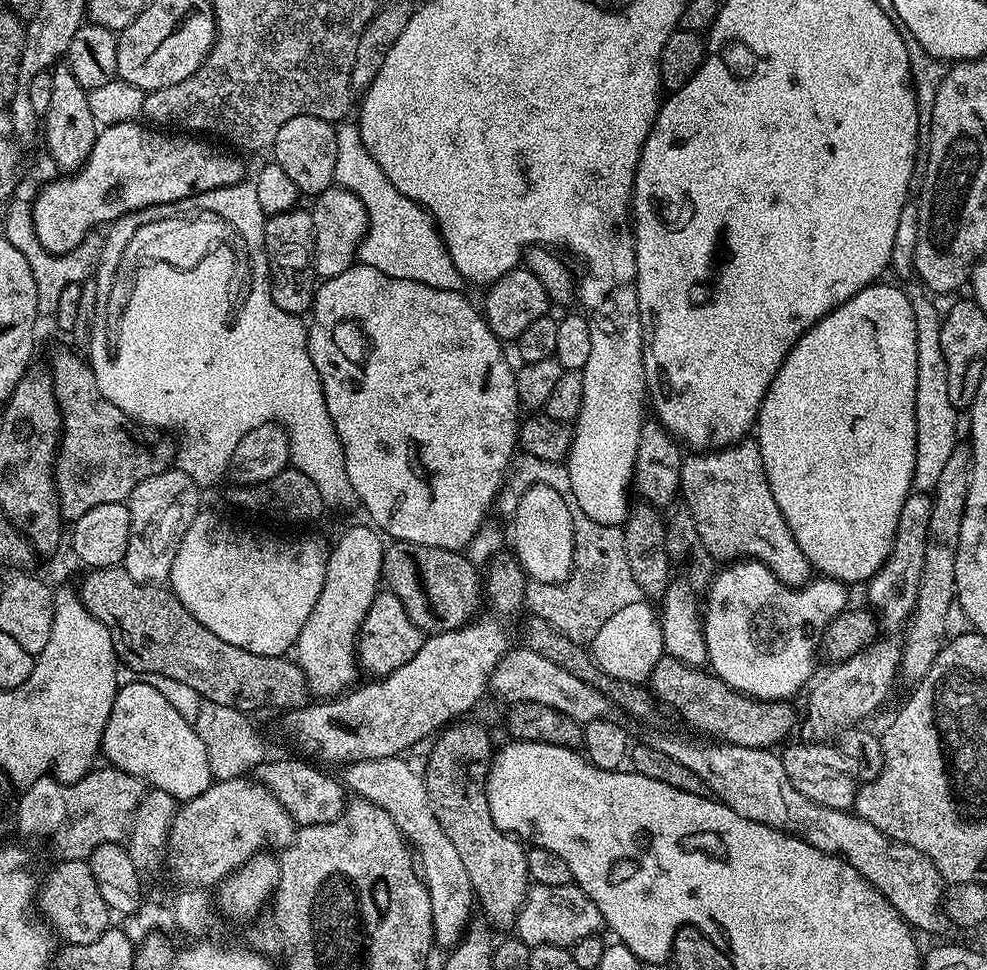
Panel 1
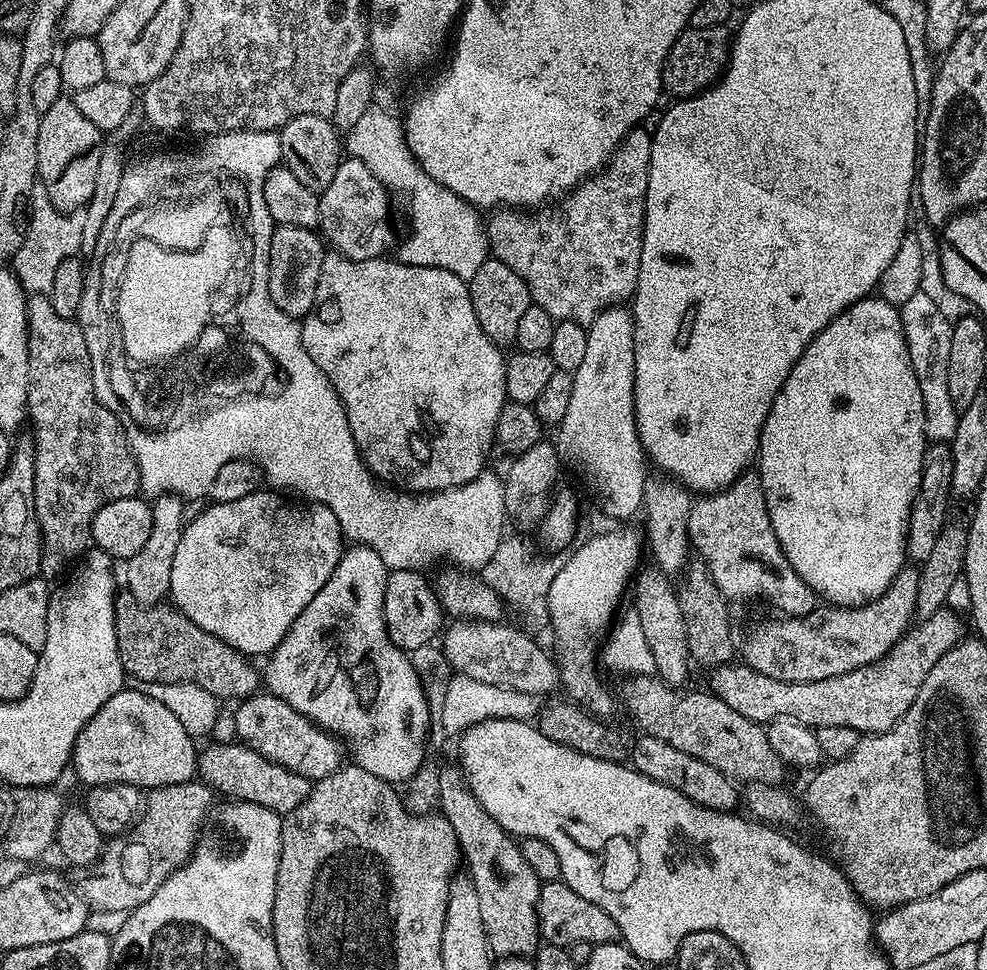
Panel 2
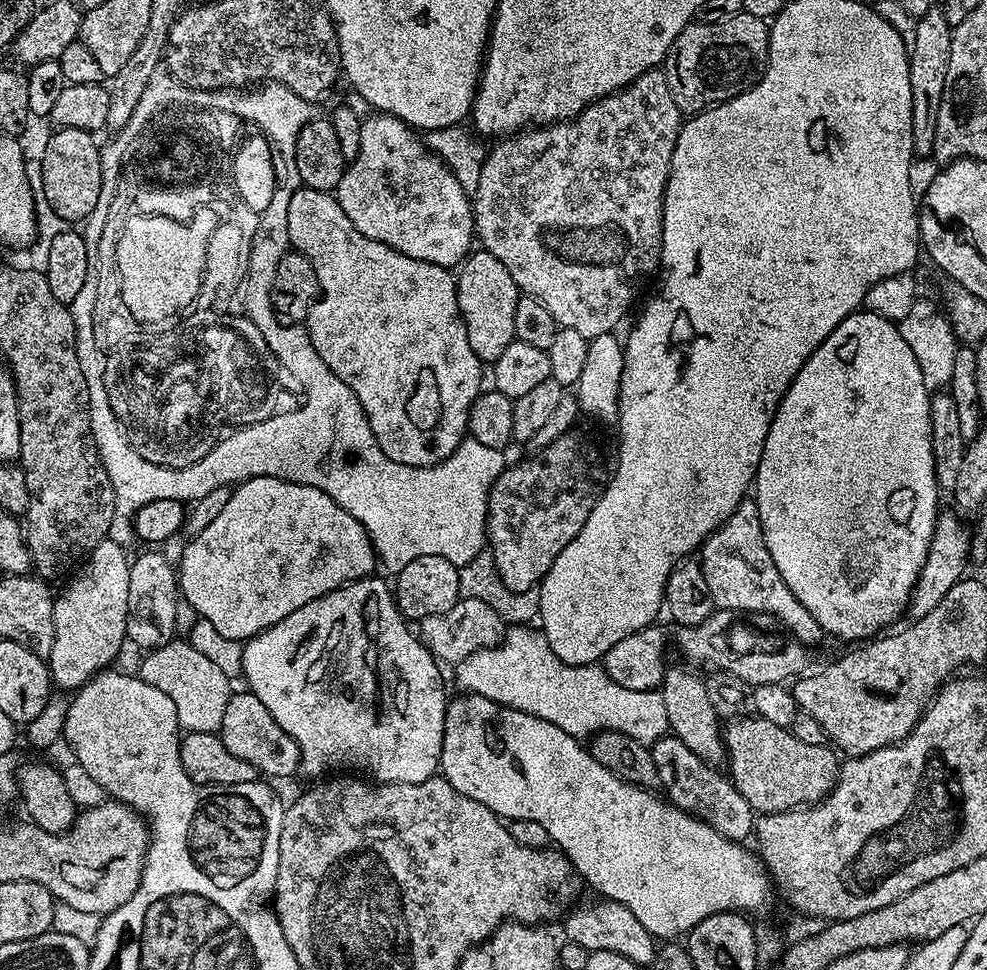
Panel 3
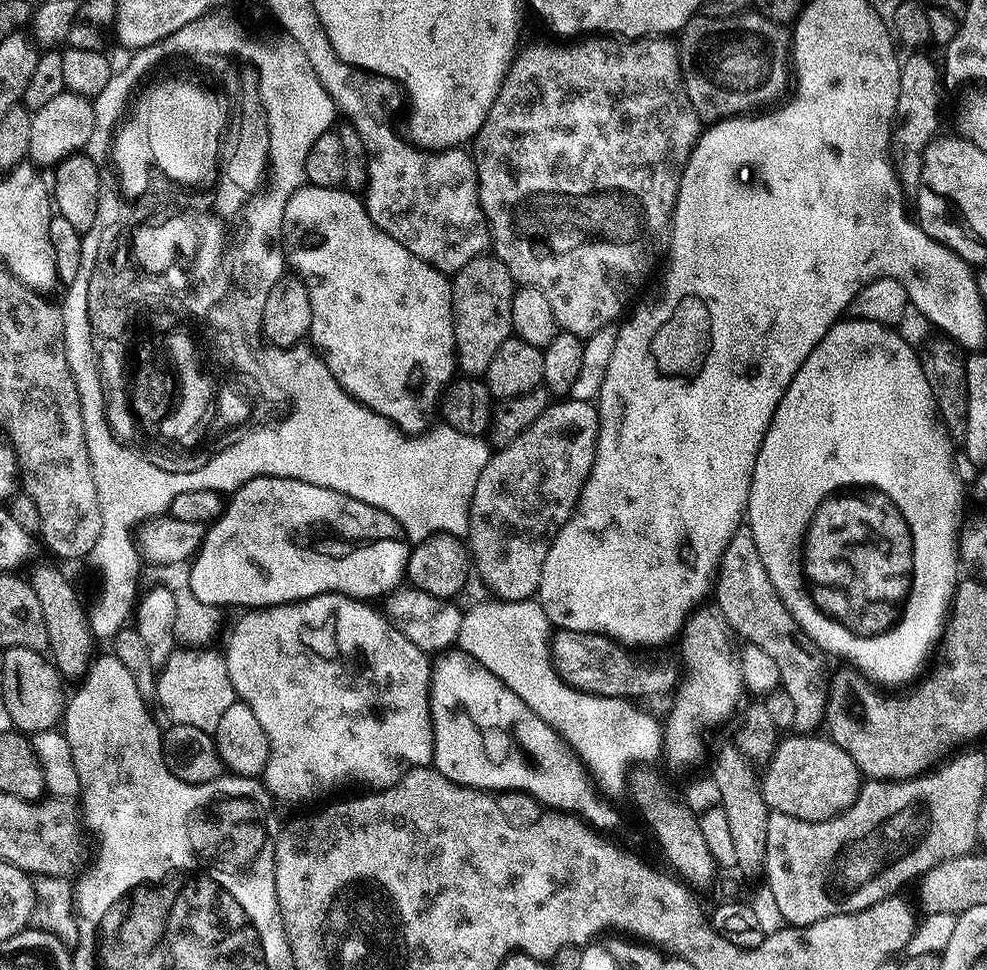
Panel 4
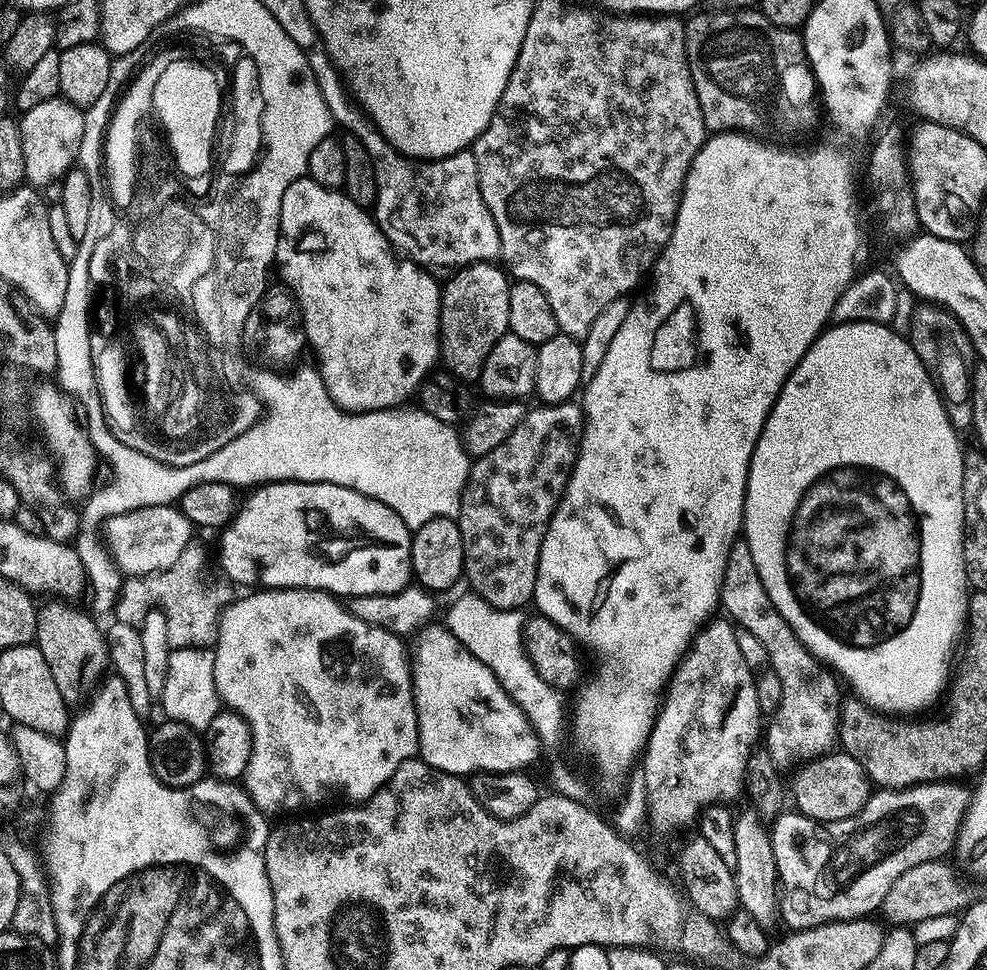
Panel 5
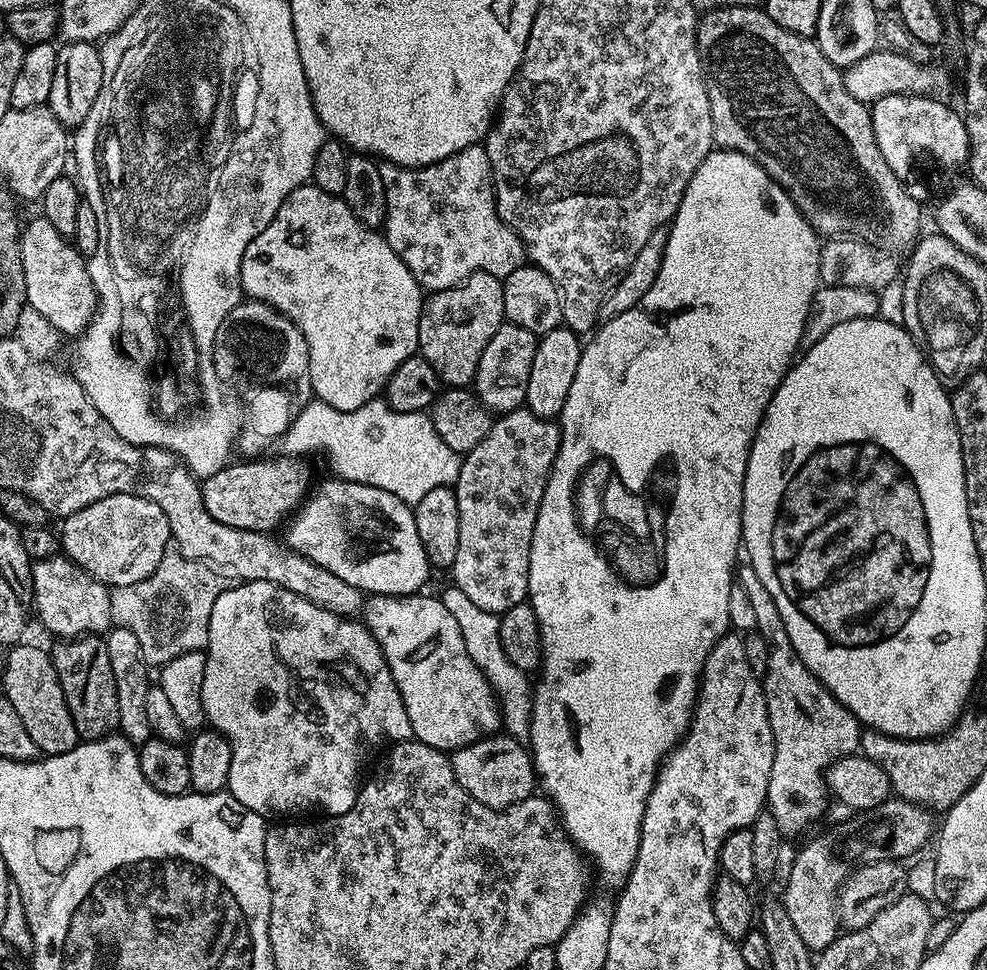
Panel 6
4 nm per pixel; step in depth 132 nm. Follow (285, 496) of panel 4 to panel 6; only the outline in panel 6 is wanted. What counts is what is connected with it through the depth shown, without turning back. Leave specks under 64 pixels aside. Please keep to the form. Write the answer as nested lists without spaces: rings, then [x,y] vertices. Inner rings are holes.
[[[346,480],[340,487],[344,488],[333,488],[330,484],[324,484],[305,499],[295,515],[287,521],[287,547],[310,562],[330,570],[330,574],[338,574],[342,582],[358,586],[365,594],[410,596],[419,593],[423,589],[420,587],[428,580],[430,565],[422,546],[422,538],[418,538],[415,511],[402,503],[397,496],[378,486]]]

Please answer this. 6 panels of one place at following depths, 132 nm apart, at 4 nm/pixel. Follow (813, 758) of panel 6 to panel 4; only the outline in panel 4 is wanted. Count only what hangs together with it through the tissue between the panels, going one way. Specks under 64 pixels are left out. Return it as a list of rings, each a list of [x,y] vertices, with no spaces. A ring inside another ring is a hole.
[[[741,526],[730,538],[726,550],[720,559],[714,577],[715,607],[722,610],[729,629],[741,636],[741,641],[758,646],[774,658],[778,665],[778,674],[782,690],[790,694],[796,711],[796,725],[802,730],[816,730],[821,727],[824,711],[828,705],[829,673],[824,673],[825,653],[813,644],[802,630],[798,622],[786,610],[782,598],[778,598],[778,590],[774,590],[774,582],[770,582],[770,574],[766,574],[766,566],[762,566],[762,557],[758,555],[758,545],[754,542],[754,534],[746,526]]]

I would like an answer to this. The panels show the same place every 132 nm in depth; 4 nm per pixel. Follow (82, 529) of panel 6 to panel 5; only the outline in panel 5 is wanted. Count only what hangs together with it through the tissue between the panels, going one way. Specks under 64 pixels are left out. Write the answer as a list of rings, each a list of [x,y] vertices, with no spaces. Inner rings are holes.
[[[171,504],[154,505],[110,517],[102,525],[102,540],[111,560],[125,577],[143,578],[151,576],[154,572],[165,572],[170,566],[174,566],[182,550],[186,550],[186,546],[193,543],[192,532],[194,533],[194,525],[186,519],[179,507]]]

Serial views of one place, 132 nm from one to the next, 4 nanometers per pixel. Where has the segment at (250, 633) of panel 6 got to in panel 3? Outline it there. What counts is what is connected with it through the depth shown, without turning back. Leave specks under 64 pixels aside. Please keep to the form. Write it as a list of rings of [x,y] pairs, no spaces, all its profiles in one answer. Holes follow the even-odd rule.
[[[373,574],[365,576],[363,580],[352,580],[348,584],[343,584],[342,587],[334,589],[330,594],[321,596],[318,600],[311,600],[306,602],[304,608],[294,610],[294,614],[290,614],[280,624],[271,624],[265,632],[259,632],[255,638],[247,641],[244,653],[240,656],[240,668],[244,672],[248,672],[244,676],[247,685],[247,691],[255,692],[258,702],[262,702],[262,706],[266,706],[266,710],[270,710],[270,718],[274,718],[274,722],[278,722],[278,726],[282,726],[282,730],[286,730],[286,734],[290,734],[290,738],[294,738],[294,742],[300,747],[300,767],[301,773],[305,772],[308,776],[316,776],[319,772],[328,772],[331,768],[357,768],[360,772],[369,772],[373,781],[383,784],[417,784],[418,782],[426,782],[430,777],[437,775],[440,766],[440,755],[442,754],[442,746],[440,741],[442,739],[442,721],[446,718],[446,709],[448,708],[448,701],[450,699],[449,693],[444,693],[440,689],[440,668],[439,663],[434,662],[434,657],[427,648],[424,647],[424,641],[419,639],[415,631],[408,632],[410,628],[409,621],[405,620],[400,615],[400,609],[394,606],[394,592],[391,587],[388,588],[379,580],[379,575]]]

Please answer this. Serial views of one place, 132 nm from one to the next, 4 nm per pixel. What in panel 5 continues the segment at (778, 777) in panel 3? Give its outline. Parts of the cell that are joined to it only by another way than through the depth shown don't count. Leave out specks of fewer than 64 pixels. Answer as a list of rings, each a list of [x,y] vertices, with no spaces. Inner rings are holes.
[[[833,750],[807,761],[800,770],[792,788],[790,784],[790,796],[796,799],[795,807],[801,816],[808,816],[822,824],[835,825],[859,817],[870,795],[870,781],[853,756],[843,750]]]

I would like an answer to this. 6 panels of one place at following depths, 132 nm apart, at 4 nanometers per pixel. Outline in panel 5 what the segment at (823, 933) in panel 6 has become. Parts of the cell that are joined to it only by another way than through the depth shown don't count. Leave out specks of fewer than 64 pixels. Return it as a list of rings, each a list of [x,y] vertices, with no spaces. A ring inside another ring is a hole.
[[[937,782],[934,784],[915,784],[912,788],[890,788],[887,790],[876,790],[869,795],[868,801],[864,803],[864,809],[860,811],[858,822],[841,822],[835,824],[822,824],[818,820],[811,820],[808,816],[801,816],[799,811],[784,810],[771,825],[770,833],[774,850],[774,858],[777,859],[777,874],[779,876],[780,918],[783,923],[792,930],[802,928],[813,928],[823,924],[832,924],[836,920],[858,920],[868,918],[879,909],[881,902],[886,898],[890,886],[910,870],[910,866],[918,866],[922,862],[931,860],[944,860],[945,857],[955,849],[956,836],[960,833],[960,824],[964,821],[964,815],[968,812],[968,801],[970,799],[969,789],[963,788],[960,782]]]

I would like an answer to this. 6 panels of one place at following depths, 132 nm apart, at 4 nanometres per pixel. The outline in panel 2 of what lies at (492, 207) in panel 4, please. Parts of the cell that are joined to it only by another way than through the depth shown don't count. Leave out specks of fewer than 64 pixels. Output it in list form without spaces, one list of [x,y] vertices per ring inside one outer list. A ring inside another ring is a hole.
[[[644,126],[632,129],[606,167],[596,175],[587,177],[583,184],[577,184],[559,203],[552,206],[557,208],[549,212],[536,210],[533,216],[527,216],[529,213],[524,210],[496,210],[491,213],[492,221],[487,221],[491,255],[510,266],[510,270],[514,270],[514,274],[526,282],[532,303],[546,310],[546,314],[558,322],[573,320],[587,326],[606,309],[623,305],[636,294],[638,270],[642,262],[644,199],[652,149],[652,132],[646,129]]]

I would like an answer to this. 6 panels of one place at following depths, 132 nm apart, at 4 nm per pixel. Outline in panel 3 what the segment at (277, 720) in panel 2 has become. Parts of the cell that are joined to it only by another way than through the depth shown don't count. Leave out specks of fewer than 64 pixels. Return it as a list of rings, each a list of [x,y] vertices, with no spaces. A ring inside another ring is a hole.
[[[233,691],[230,702],[226,702],[218,735],[230,754],[250,762],[250,766],[254,766],[261,777],[297,775],[300,747],[294,742],[294,738],[290,738],[290,734],[286,734],[286,730],[282,730],[282,726],[278,726],[278,722],[274,722],[274,718],[270,718],[270,710],[266,710],[266,706],[258,702],[255,692]]]

